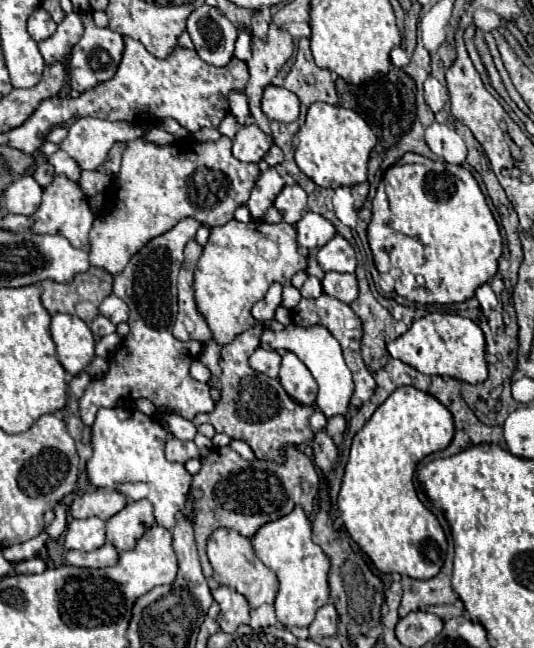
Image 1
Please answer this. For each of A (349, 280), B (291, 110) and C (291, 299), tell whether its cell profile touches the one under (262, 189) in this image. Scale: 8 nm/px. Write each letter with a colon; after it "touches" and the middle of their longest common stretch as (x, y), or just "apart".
A: apart
B: apart
C: apart

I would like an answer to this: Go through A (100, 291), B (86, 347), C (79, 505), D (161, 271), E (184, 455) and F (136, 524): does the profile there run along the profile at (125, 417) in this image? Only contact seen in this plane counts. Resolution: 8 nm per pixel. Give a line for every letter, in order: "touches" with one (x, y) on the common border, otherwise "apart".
A: apart
B: apart
C: touches (115, 491)
D: touches (99, 410)
E: touches (167, 458)
F: touches (150, 502)

